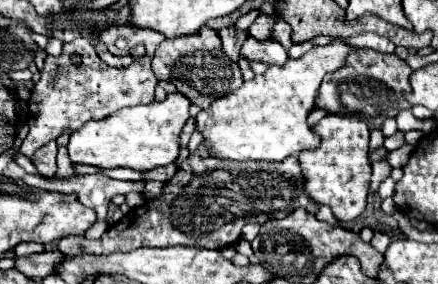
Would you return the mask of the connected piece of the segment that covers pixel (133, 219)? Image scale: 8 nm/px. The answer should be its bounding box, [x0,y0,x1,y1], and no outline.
[58,157,310,257]

